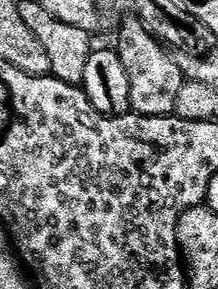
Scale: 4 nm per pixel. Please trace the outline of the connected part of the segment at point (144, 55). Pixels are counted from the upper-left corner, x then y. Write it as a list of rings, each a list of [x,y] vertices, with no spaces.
[[[129,17],[121,25],[120,32],[116,35],[114,50],[119,53],[122,65],[126,65],[126,77],[130,77],[132,111],[137,115],[173,114],[179,90],[186,82],[184,70],[160,40],[149,33],[141,19]]]

